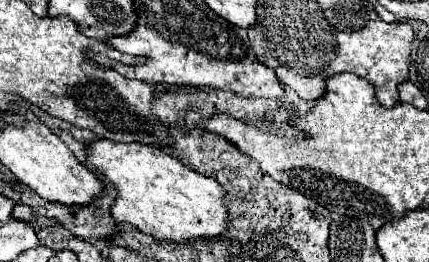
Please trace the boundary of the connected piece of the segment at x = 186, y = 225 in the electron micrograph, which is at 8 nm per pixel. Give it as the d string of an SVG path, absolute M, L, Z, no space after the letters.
M95 140L91 144L89 160L93 162L95 168L103 172L103 176L117 186L117 200L111 208L111 216L117 222L127 222L135 226L137 230L153 236L157 242L175 242L175 244L191 244L193 240L221 240L227 234L227 206L223 202L225 190L223 186L207 176L201 176L195 170L189 170L183 166L177 158L169 156L167 152L153 148L153 146L143 146L143 144L121 144L113 140Z

